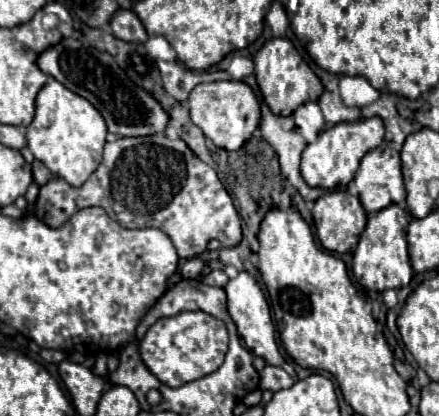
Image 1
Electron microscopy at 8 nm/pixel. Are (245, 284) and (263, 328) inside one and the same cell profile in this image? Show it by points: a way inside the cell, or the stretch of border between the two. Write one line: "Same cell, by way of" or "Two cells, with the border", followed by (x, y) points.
Same cell, by way of (254, 307)

